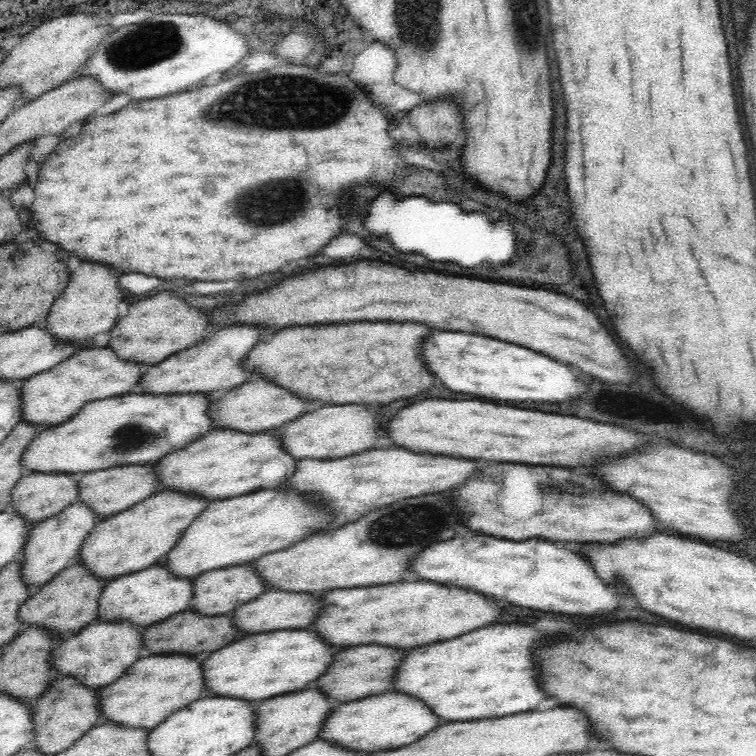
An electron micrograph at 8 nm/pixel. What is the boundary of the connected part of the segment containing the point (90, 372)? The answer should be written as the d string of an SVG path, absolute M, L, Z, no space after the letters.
M100 344L80 348L68 360L44 370L20 383L23 403L22 422L50 427L70 420L80 413L87 401L116 397L141 388L146 366L132 359L122 359L110 346Z

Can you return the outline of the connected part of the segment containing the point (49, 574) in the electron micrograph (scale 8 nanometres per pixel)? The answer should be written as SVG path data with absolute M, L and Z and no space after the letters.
M76 501L66 506L56 516L45 519L35 524L30 532L28 544L22 550L22 578L33 589L42 587L51 581L56 574L60 574L64 568L68 568L80 556L80 550L88 534L96 528L96 524L102 521L98 513L88 507L84 501Z

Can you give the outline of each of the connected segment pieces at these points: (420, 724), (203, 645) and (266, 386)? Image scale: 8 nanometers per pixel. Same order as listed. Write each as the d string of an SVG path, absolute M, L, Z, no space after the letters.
M386 692L356 702L338 703L332 714L326 718L318 737L332 741L344 749L372 754L410 746L420 738L428 736L438 726L440 726L438 714L434 714L432 708L424 704L424 700L404 692Z
M190 608L146 627L144 648L146 654L188 653L202 657L247 635L234 623L231 613L204 615Z
M256 373L252 379L241 386L231 389L226 395L212 400L211 414L215 427L228 427L242 432L257 433L269 431L304 415L312 406L314 399L296 395L288 388L269 382L262 373Z

